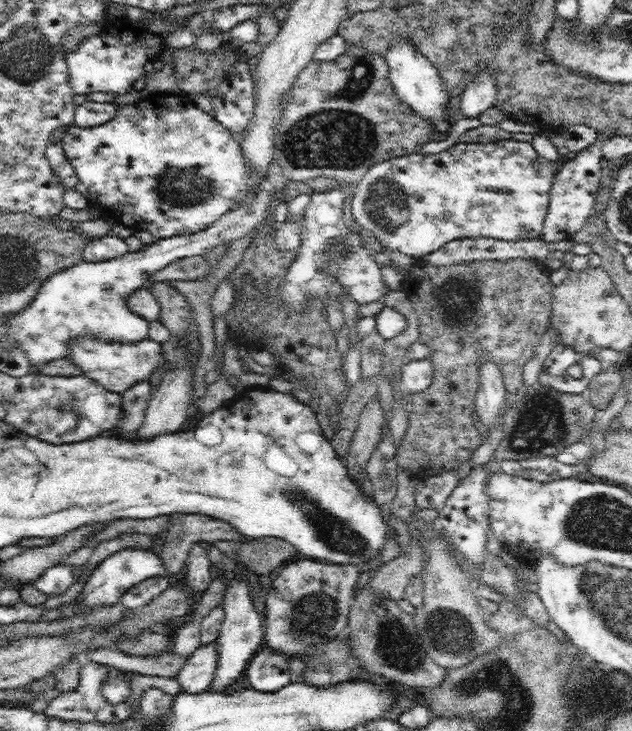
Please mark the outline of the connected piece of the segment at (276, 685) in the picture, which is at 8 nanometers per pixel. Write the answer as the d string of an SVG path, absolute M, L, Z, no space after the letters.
M268 646L262 648L249 662L245 673L252 689L275 692L290 684L289 658Z

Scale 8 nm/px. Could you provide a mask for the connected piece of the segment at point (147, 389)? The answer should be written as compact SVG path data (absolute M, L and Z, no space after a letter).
M148 381L138 382L129 390L124 391L120 396L122 397L122 416L120 416L118 424L105 435L114 435L114 437L126 439L130 432L137 431L144 422L146 408L152 393L153 391Z

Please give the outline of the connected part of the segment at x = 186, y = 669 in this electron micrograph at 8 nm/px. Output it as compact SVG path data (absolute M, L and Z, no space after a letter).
M201 645L182 666L176 676L184 693L202 693L211 688L218 668L218 645Z

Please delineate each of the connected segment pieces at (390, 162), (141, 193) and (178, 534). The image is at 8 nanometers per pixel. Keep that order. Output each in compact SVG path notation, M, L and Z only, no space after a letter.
M502 140L486 143L457 143L448 150L439 154L410 154L402 155L396 158L383 160L379 164L372 166L360 183L354 186L355 194L351 201L351 211L358 223L359 228L370 232L371 236L377 239L379 244L383 245L383 250L387 252L400 252L401 254L419 258L426 256L442 248L444 244L452 240L462 238L494 238L496 240L517 241L517 240L538 240L543 239L543 222L545 221L550 198L550 189L559 169L556 162L549 162L546 158L540 157L532 147L530 142L517 142L516 140Z
M158 92L158 93L150 93L145 96L144 94L141 96L141 99L139 101L134 102L134 104L128 104L128 105L120 105L117 106L117 114L115 118L112 118L109 122L106 122L106 124L101 124L101 126L94 126L94 127L89 127L89 128L80 128L76 126L76 124L72 124L68 126L66 130L66 134L63 135L64 138L62 138L61 145L64 148L64 153L66 154L66 157L68 157L69 162L72 164L73 170L76 172L76 175L78 176L78 179L82 184L88 189L88 192L90 193L88 197L89 201L89 206L88 208L91 211L94 211L99 214L99 216L102 219L105 219L108 221L110 224L116 222L116 223L121 223L124 226L134 230L134 232L139 231L139 230L146 230L148 231L151 235L154 235L154 237L157 237L158 239L166 239L166 238L171 238L171 237L178 237L181 235L190 235L190 234L195 234L196 231L204 230L204 228L208 228L210 224L212 224L214 221L218 220L223 214L226 214L228 211L231 211L232 209L236 208L236 206L239 206L239 204L249 198L249 194L256 190L258 190L259 185L261 183L261 187L266 186L266 180L267 177L262 177L262 175L258 175L254 169L252 169L252 166L246 165L246 161L244 158L244 151L242 151L242 144L241 140L234 134L230 133L228 129L226 129L218 120L215 120L214 117L210 116L208 112L203 112L195 106L195 104L188 99L185 95L180 95L180 94L172 94L171 92Z
M172 513L168 515L168 530L162 537L162 552L159 554L164 563L166 574L173 575L182 572L187 564L191 548L195 542L212 543L216 540L250 541L250 537L240 536L236 527L230 525L226 520L220 520L199 513Z

